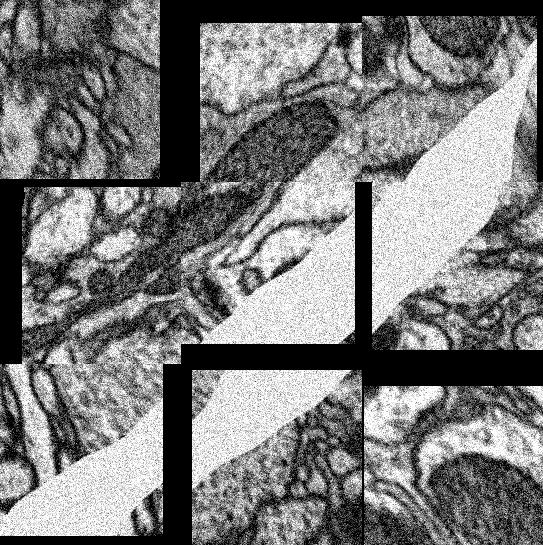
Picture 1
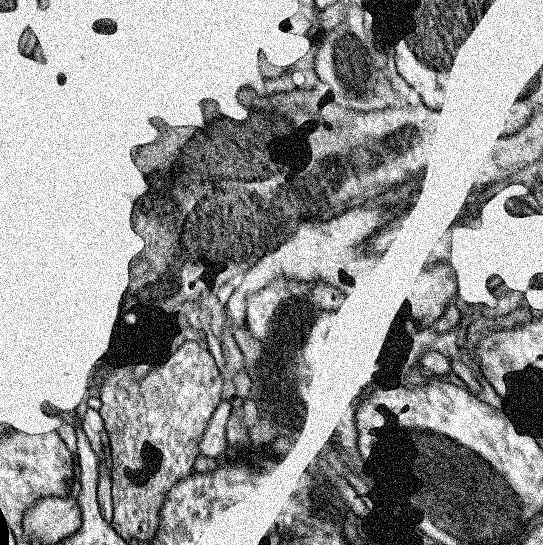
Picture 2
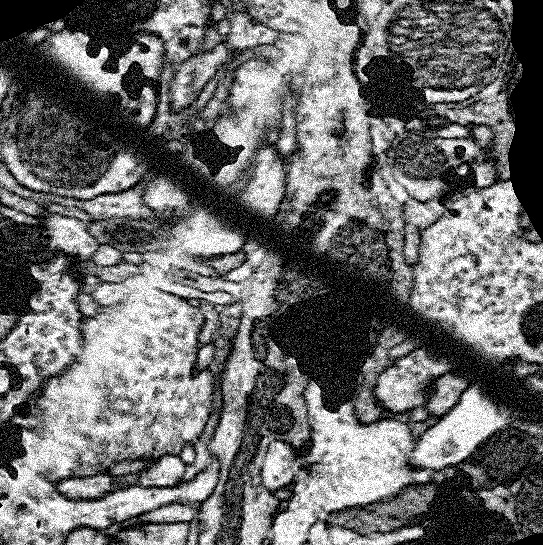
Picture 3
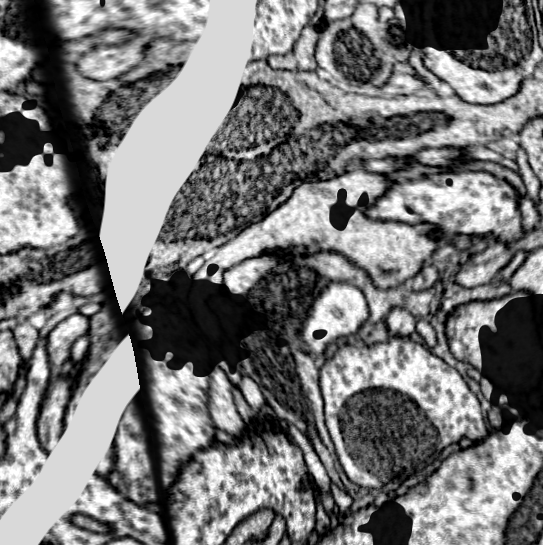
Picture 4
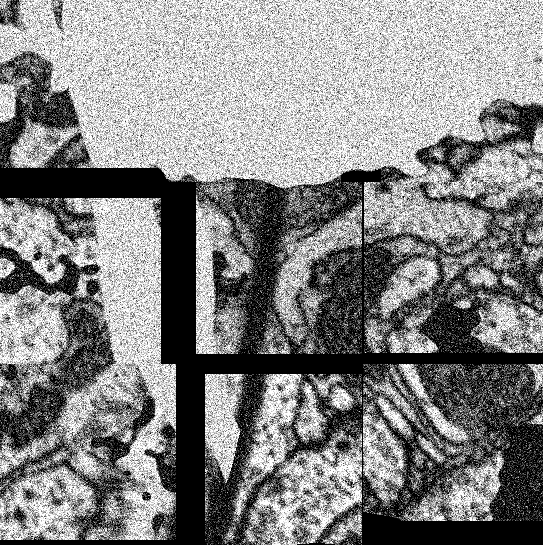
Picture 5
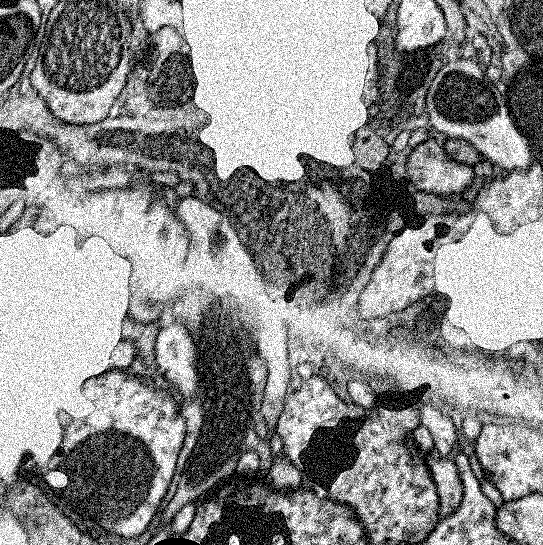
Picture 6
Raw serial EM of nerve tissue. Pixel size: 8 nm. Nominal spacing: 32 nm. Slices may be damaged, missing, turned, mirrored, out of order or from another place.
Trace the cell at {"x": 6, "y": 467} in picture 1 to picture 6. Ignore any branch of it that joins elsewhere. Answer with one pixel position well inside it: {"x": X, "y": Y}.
{"x": 535, "y": 522}

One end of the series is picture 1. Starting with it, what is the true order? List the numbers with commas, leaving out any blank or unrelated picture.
1, 3, 2, 4, 5, 6

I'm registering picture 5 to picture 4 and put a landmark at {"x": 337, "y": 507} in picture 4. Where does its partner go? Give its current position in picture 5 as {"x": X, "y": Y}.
{"x": 432, "y": 465}

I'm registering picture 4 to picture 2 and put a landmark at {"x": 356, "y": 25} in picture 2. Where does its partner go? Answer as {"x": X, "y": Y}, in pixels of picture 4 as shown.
{"x": 363, "y": 20}

